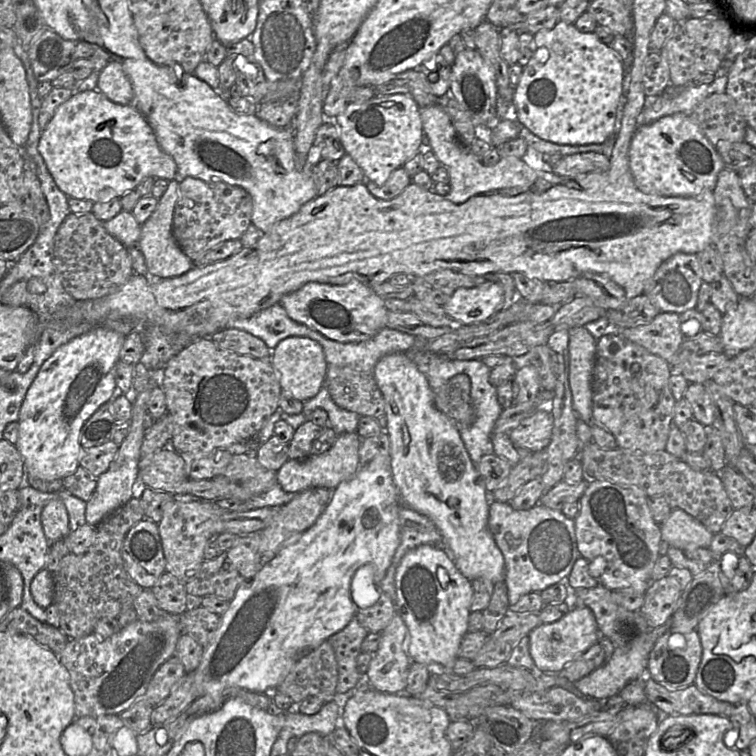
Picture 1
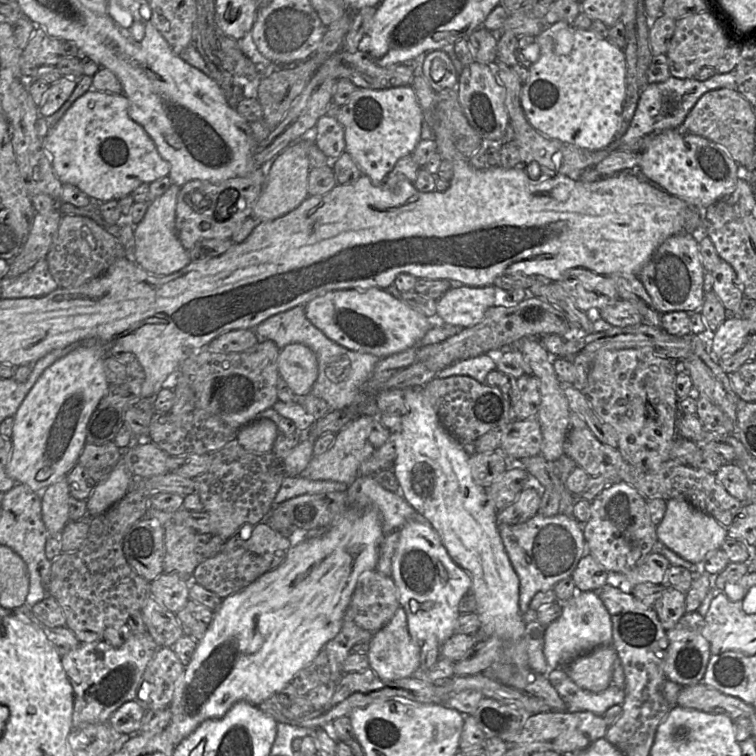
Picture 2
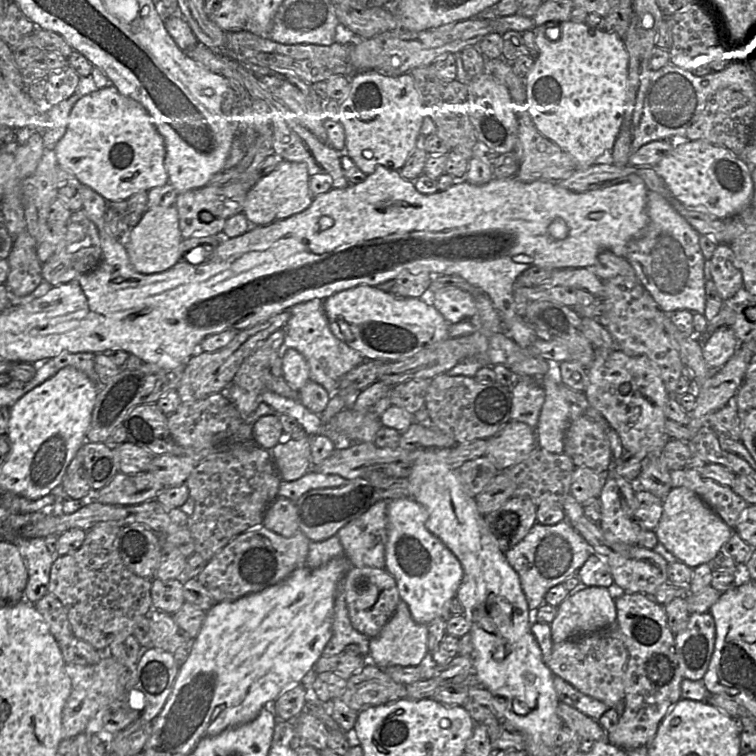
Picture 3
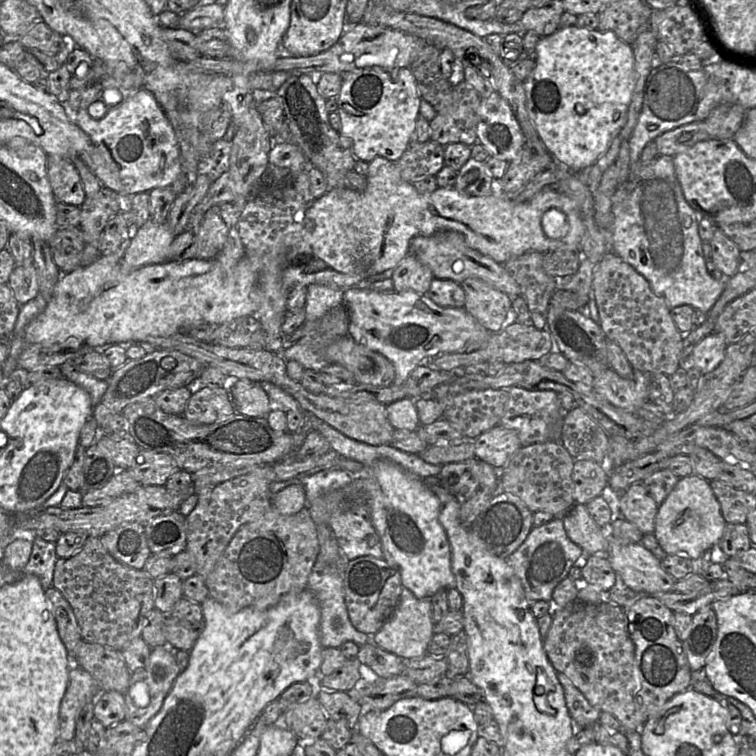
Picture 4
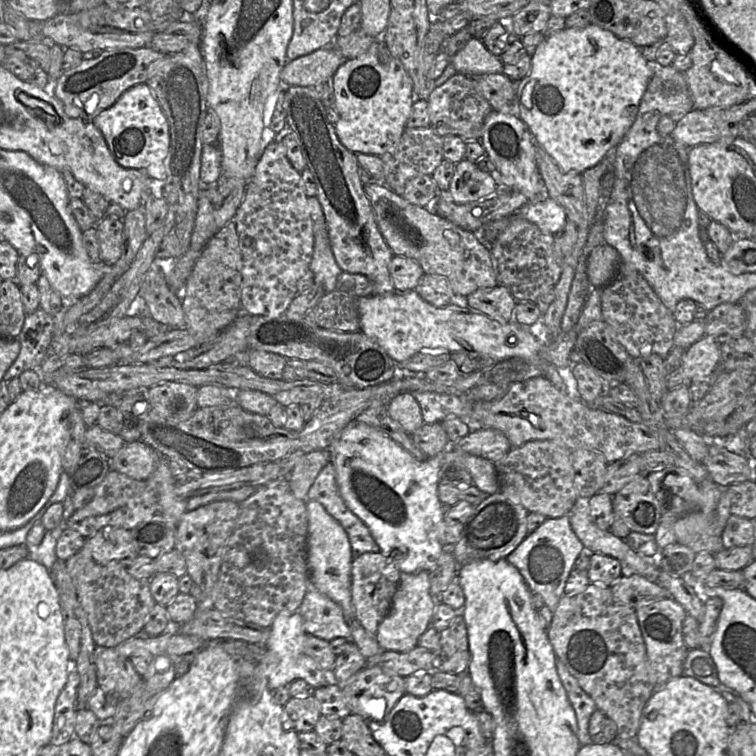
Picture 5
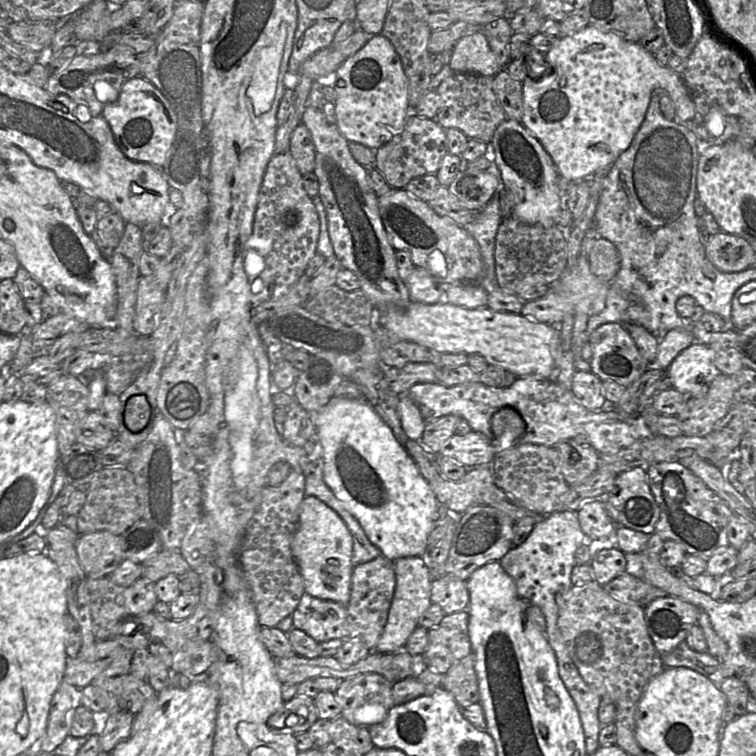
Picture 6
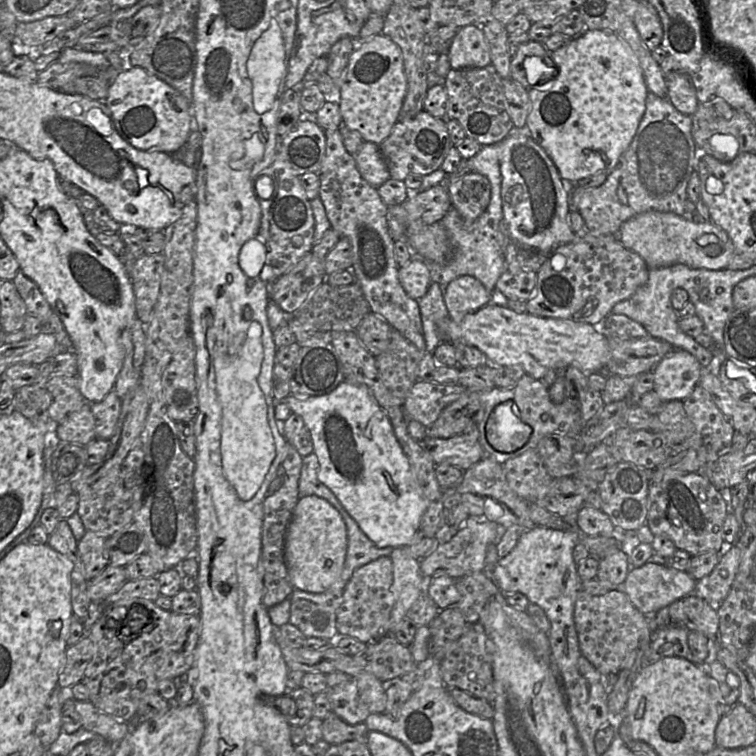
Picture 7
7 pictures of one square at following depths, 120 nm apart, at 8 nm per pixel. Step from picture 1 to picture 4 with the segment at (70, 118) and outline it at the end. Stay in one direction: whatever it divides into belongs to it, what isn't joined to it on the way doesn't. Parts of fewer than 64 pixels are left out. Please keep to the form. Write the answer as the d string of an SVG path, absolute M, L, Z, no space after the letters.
M103 87L103 98L110 103L103 117L94 119L85 109L77 111L76 124L94 145L92 150L82 152L80 159L100 180L101 186L118 194L135 195L170 186L183 169L174 129L155 96L141 88L123 98L117 89Z

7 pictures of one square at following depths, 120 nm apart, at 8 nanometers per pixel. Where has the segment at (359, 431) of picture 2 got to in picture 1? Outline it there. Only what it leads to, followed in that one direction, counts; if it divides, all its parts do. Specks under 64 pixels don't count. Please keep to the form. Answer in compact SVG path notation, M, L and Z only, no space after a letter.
M356 432L340 434L333 446L320 455L309 455L304 460L288 459L277 471L277 484L288 493L299 493L314 487L335 489L341 482L351 479L358 472L361 440Z

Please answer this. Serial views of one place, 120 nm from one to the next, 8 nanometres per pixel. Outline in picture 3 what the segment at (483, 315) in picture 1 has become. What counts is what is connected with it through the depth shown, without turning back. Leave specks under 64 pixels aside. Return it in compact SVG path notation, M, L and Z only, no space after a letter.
M445 287L434 292L432 305L450 324L469 319L476 314L474 297L457 287Z

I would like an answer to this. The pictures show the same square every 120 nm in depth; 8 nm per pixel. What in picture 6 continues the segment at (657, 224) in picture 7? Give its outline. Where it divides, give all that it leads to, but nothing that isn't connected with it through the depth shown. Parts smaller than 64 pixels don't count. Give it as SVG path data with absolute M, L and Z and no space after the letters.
M719 231L704 241L707 259L722 272L739 272L748 269L755 250L742 237Z

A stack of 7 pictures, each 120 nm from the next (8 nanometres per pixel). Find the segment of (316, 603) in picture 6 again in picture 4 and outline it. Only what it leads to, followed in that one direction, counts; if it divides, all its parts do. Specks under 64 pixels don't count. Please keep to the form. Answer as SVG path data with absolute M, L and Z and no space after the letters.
M316 560L308 578L307 589L314 595L320 607L319 637L322 647L339 648L347 641L355 642L361 647L371 640L368 634L357 630L349 619L344 596L342 568L330 567L324 562Z

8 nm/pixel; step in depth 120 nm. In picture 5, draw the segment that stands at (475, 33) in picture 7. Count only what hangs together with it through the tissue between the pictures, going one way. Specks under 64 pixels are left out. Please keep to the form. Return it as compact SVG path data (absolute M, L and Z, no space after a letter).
M471 38L452 58L451 63L457 73L470 77L484 74L502 73L500 57L493 55L481 38Z

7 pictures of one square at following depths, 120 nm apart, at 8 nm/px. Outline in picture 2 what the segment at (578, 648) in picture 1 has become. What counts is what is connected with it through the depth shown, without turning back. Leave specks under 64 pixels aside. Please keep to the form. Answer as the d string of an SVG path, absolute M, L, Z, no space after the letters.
M580 591L562 604L561 615L545 627L543 652L550 669L564 668L579 656L611 641L611 617L597 591Z

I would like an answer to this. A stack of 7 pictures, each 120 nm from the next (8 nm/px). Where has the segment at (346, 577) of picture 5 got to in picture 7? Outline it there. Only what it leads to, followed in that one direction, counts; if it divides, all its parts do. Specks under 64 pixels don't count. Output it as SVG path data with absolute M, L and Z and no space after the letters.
M308 495L299 498L285 534L284 557L289 579L294 589L310 593L322 593L339 578L347 552L347 530L340 513L325 499Z

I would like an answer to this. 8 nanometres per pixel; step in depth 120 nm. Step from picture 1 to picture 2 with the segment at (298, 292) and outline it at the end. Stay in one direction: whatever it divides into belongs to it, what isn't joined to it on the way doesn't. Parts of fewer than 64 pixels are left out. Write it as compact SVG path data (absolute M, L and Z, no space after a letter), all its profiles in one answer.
M379 287L327 292L309 301L305 305L305 314L308 320L330 340L347 349L373 354L381 359L419 345L419 341L434 325L434 318L426 317Z

